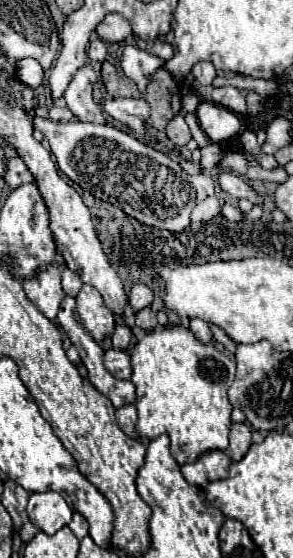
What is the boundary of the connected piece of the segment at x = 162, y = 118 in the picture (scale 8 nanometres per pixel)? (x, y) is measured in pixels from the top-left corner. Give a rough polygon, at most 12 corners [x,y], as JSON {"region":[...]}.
{"region":[[159,69],[143,97],[147,123],[165,131],[181,111],[181,89]]}

